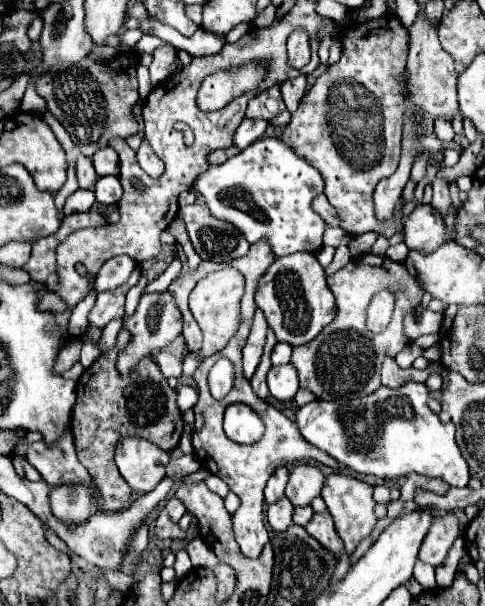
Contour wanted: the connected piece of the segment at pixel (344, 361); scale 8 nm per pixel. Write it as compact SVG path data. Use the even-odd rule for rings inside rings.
M372 253L350 259L346 267L328 277L328 287L336 297L338 315L332 325L326 325L316 339L304 347L294 349L292 365L298 371L300 385L320 399L352 399L360 397L360 393L372 393L372 389L380 387L380 365L384 355L396 357L396 353L408 343L402 333L402 319L420 305L424 289L402 263ZM384 287L398 293L396 309L386 331L374 335L366 329L364 323L366 307L372 295Z

